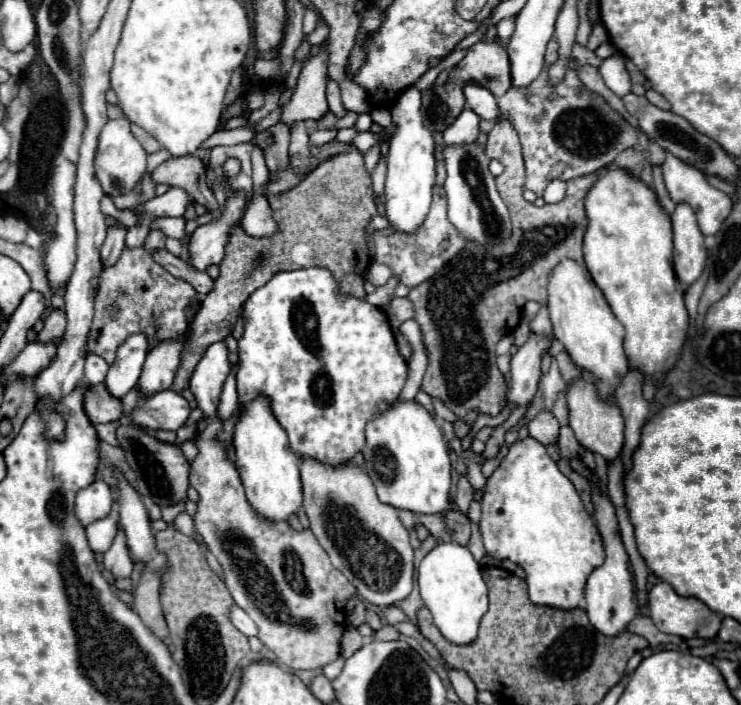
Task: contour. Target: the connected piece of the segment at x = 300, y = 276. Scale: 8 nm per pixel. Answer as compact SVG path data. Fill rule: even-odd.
M313 266L313 268L301 268L301 270L293 270L293 272L275 274L265 286L261 286L259 290L255 290L249 296L249 300L243 306L243 318L245 318L245 332L239 340L239 364L237 364L239 410L243 408L243 404L253 400L257 394L271 398L273 414L279 420L279 424L285 428L293 452L297 452L299 456L309 454L311 458L317 458L319 462L345 462L345 460L353 458L357 452L361 452L365 448L365 422L369 422L369 418L373 418L389 402L397 400L401 388L405 386L405 378L407 378L407 362L397 352L395 336L391 332L391 326L387 324L387 316L383 314L383 310L369 304L367 300L339 292L335 276L327 268Z

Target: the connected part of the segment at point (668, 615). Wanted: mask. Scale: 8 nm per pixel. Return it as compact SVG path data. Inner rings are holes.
M659 582L649 590L649 616L653 624L667 634L681 638L715 638L721 628L721 616L711 612L701 600L693 596L679 596L667 582Z

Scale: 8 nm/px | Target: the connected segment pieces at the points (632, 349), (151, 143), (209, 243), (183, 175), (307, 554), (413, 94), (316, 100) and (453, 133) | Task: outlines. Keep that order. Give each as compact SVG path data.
M609 166L599 172L599 178L593 182L585 196L585 214L587 214L587 232L583 240L585 264L603 290L615 318L625 328L625 354L633 368L639 368L645 376L663 376L679 358L679 352L685 344L687 334L687 308L683 294L677 290L677 278L673 272L673 232L671 216L659 204L657 194L641 178L633 176L629 170Z
M131 124L131 132L133 132L133 136L141 142L141 146L143 146L147 152L157 152L157 150L161 148L161 144L159 144L149 132L145 132L143 128L139 128L137 124Z
M235 190L221 208L221 216L199 226L191 234L191 266L195 266L197 270L207 270L209 264L219 264L223 260L225 244L231 236L231 230L241 224L247 202L247 196L241 190Z
M179 156L171 158L155 168L151 178L157 184L169 184L169 186L179 186L189 190L193 198L207 209L207 212L213 212L219 208L211 188L205 182L207 166L201 158L197 156Z
M217 342L207 348L203 358L195 366L193 380L189 382L189 388L195 396L195 402L203 410L203 422L205 422L203 430L195 436L195 444L197 444L199 454L191 462L191 472L189 472L189 484L199 492L197 514L193 516L195 530L197 530L197 534L201 534L203 542L209 546L209 550L219 560L219 564L223 568L225 586L229 588L233 600L257 624L259 640L275 654L275 658L283 666L287 666L291 670L317 670L317 668L323 668L325 664L333 662L339 656L341 636L345 632L345 604L349 598L355 596L357 590L353 584L349 584L349 588L347 588L347 578L331 566L329 556L319 546L319 542L311 530L297 532L287 522L269 522L263 516L259 516L253 510L253 506L249 504L249 500L245 496L245 488L239 478L239 472L227 456L227 444L223 440L219 440L223 420L217 416L217 406L219 406L221 390L223 390L223 384L225 384L229 370L231 370L231 364L227 360L227 346L225 346L225 342Z
M407 88L397 104L391 108L393 134L387 154L387 180L385 180L385 208L389 224L403 234L409 234L421 226L431 206L431 192L435 186L435 136L423 124L421 116L421 92Z
M323 44L319 54L311 56L303 64L297 80L297 88L289 104L283 106L281 122L293 126L293 122L297 120L319 120L329 112L325 100L325 88L329 82L327 60L329 60L329 52L327 52L327 44Z
M463 108L455 122L443 132L443 144L449 146L453 142L475 142L479 136L479 120L481 118L471 108Z

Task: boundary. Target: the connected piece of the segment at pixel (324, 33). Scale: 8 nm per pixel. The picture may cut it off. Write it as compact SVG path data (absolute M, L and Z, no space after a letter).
M321 20L317 26L315 26L315 30L309 34L309 44L315 44L315 46L319 46L319 44L323 44L325 40L329 38L329 26Z

